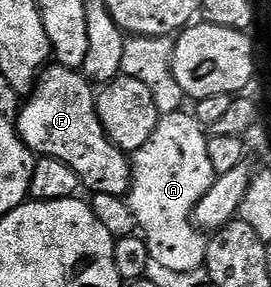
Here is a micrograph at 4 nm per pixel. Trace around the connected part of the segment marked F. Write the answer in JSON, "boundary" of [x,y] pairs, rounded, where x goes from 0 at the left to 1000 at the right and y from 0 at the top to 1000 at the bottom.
{"boundary":[[[177,223],[129,286],[129,317],[63,394],[70,481],[144,547],[225,554],[284,596],[292,641],[325,676],[465,686],[491,655],[491,592],[472,537],[402,488],[373,443],[339,286],[288,240]]]}

